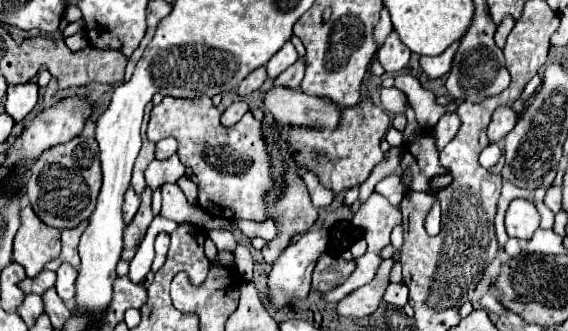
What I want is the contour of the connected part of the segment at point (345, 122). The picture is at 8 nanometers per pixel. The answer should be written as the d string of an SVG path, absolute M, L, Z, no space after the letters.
M370 99L364 103L342 109L342 121L334 131L314 131L314 129L288 129L288 141L296 149L296 165L314 171L320 177L320 183L334 193L342 193L350 187L364 183L372 169L382 161L384 153L380 149L380 139L386 135L390 127L390 115L384 109L372 105Z

